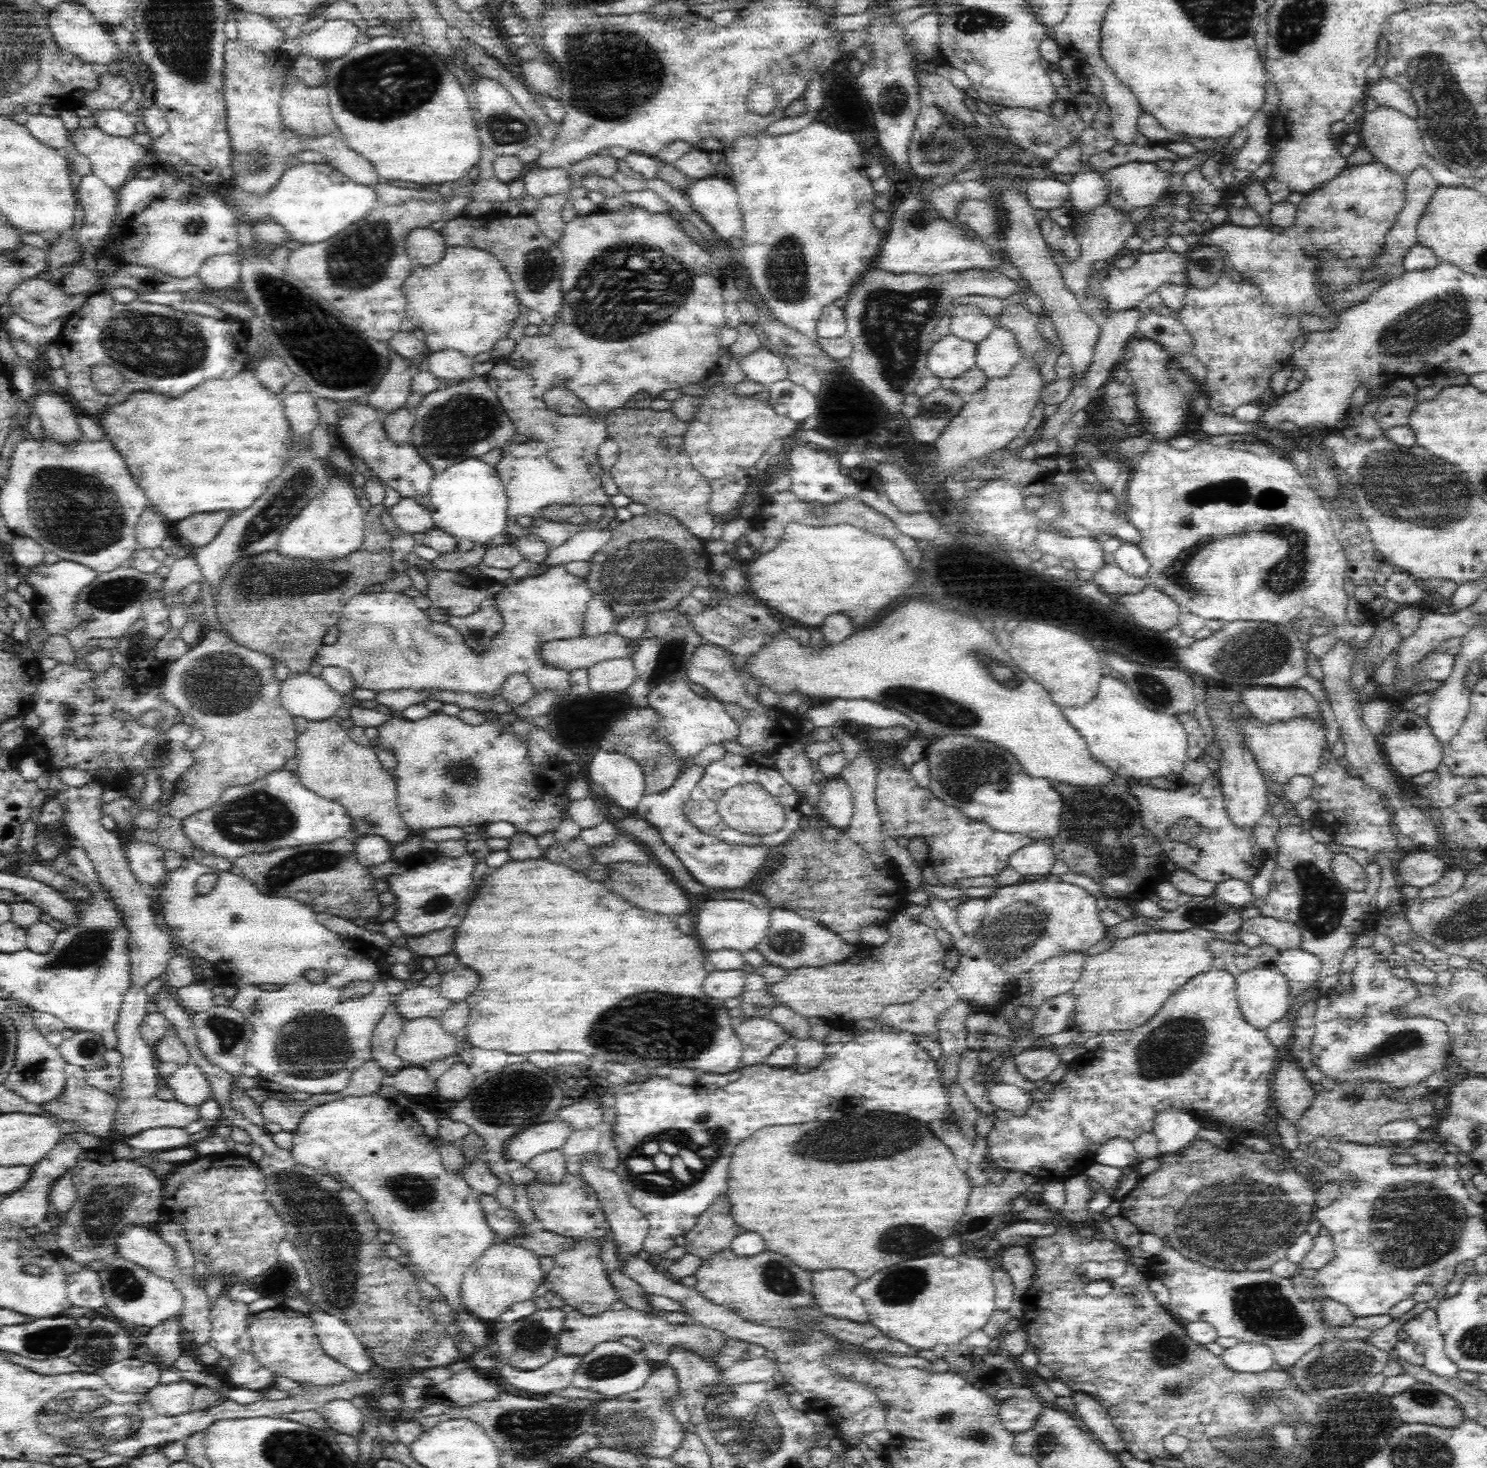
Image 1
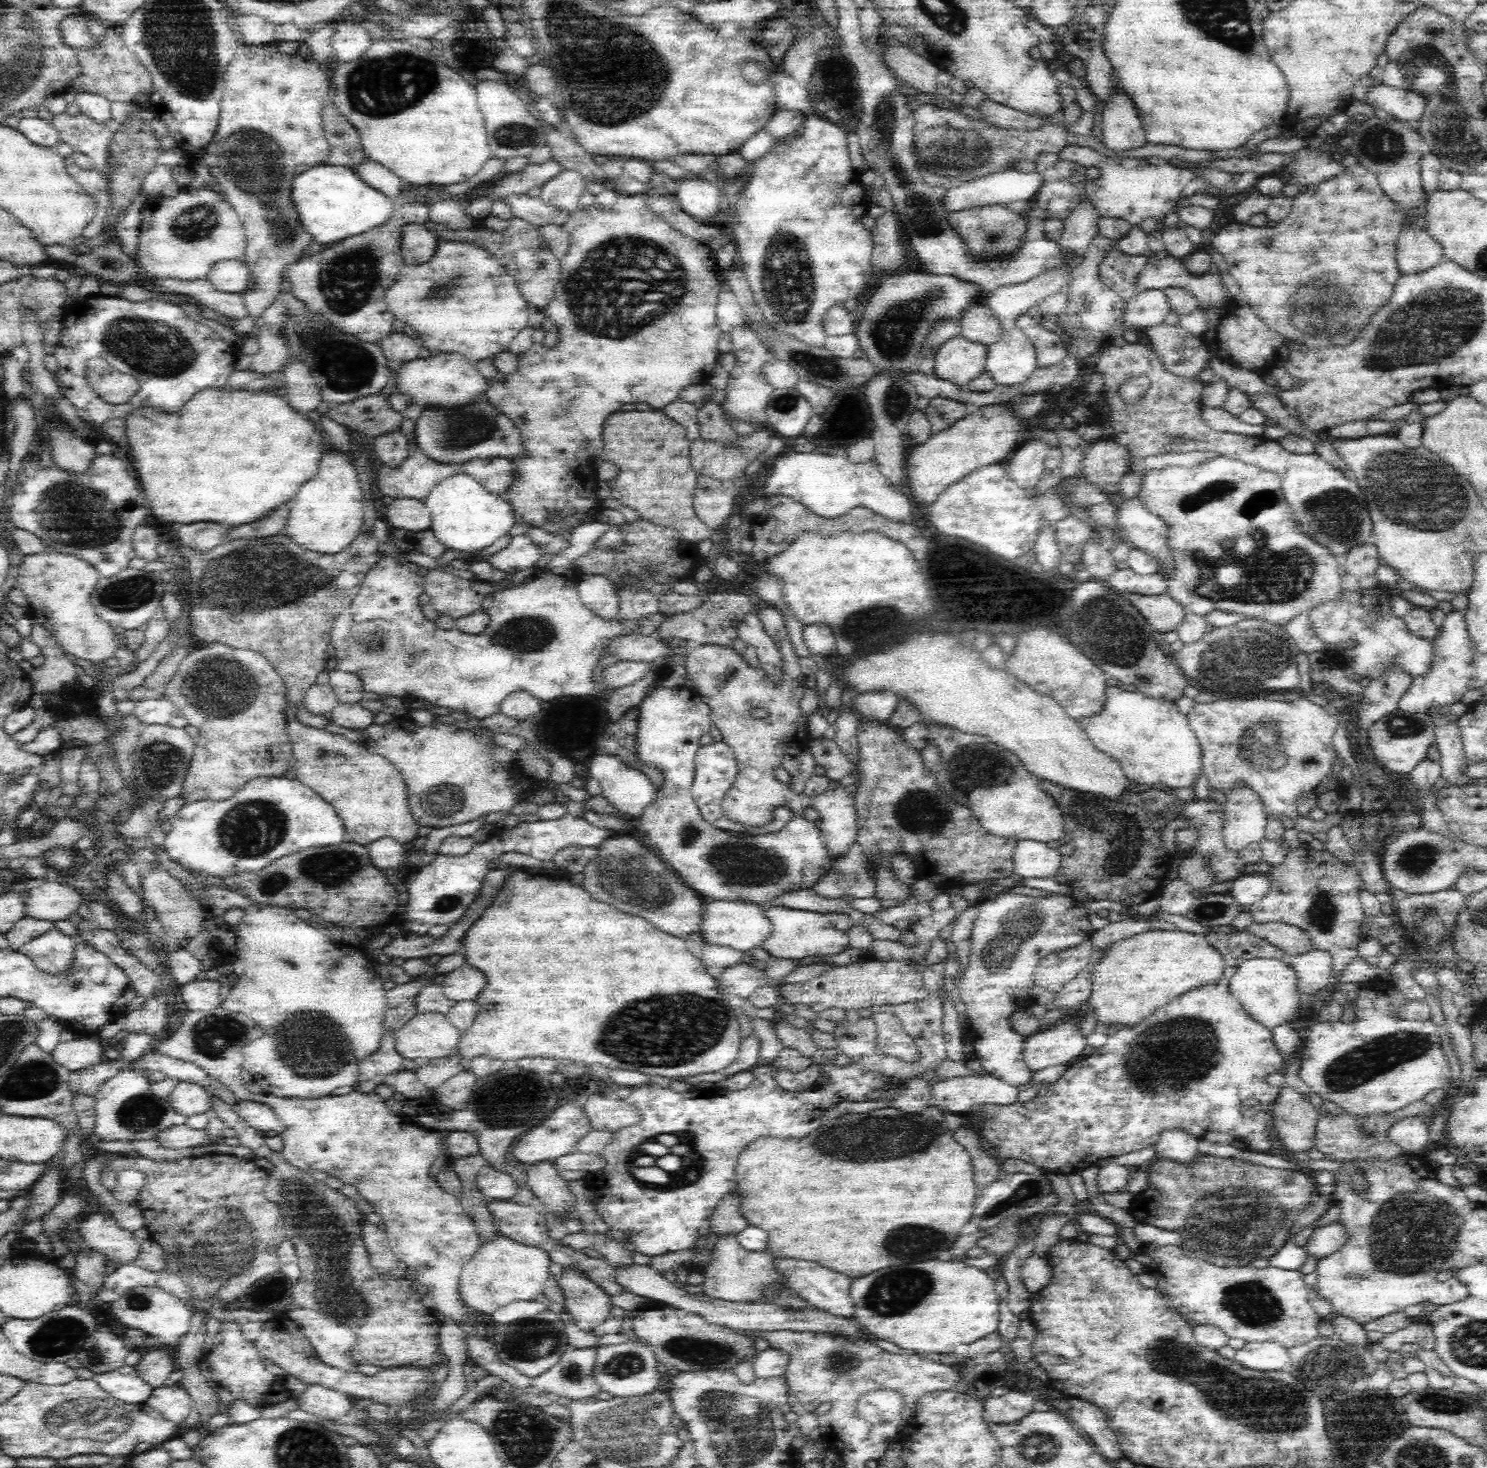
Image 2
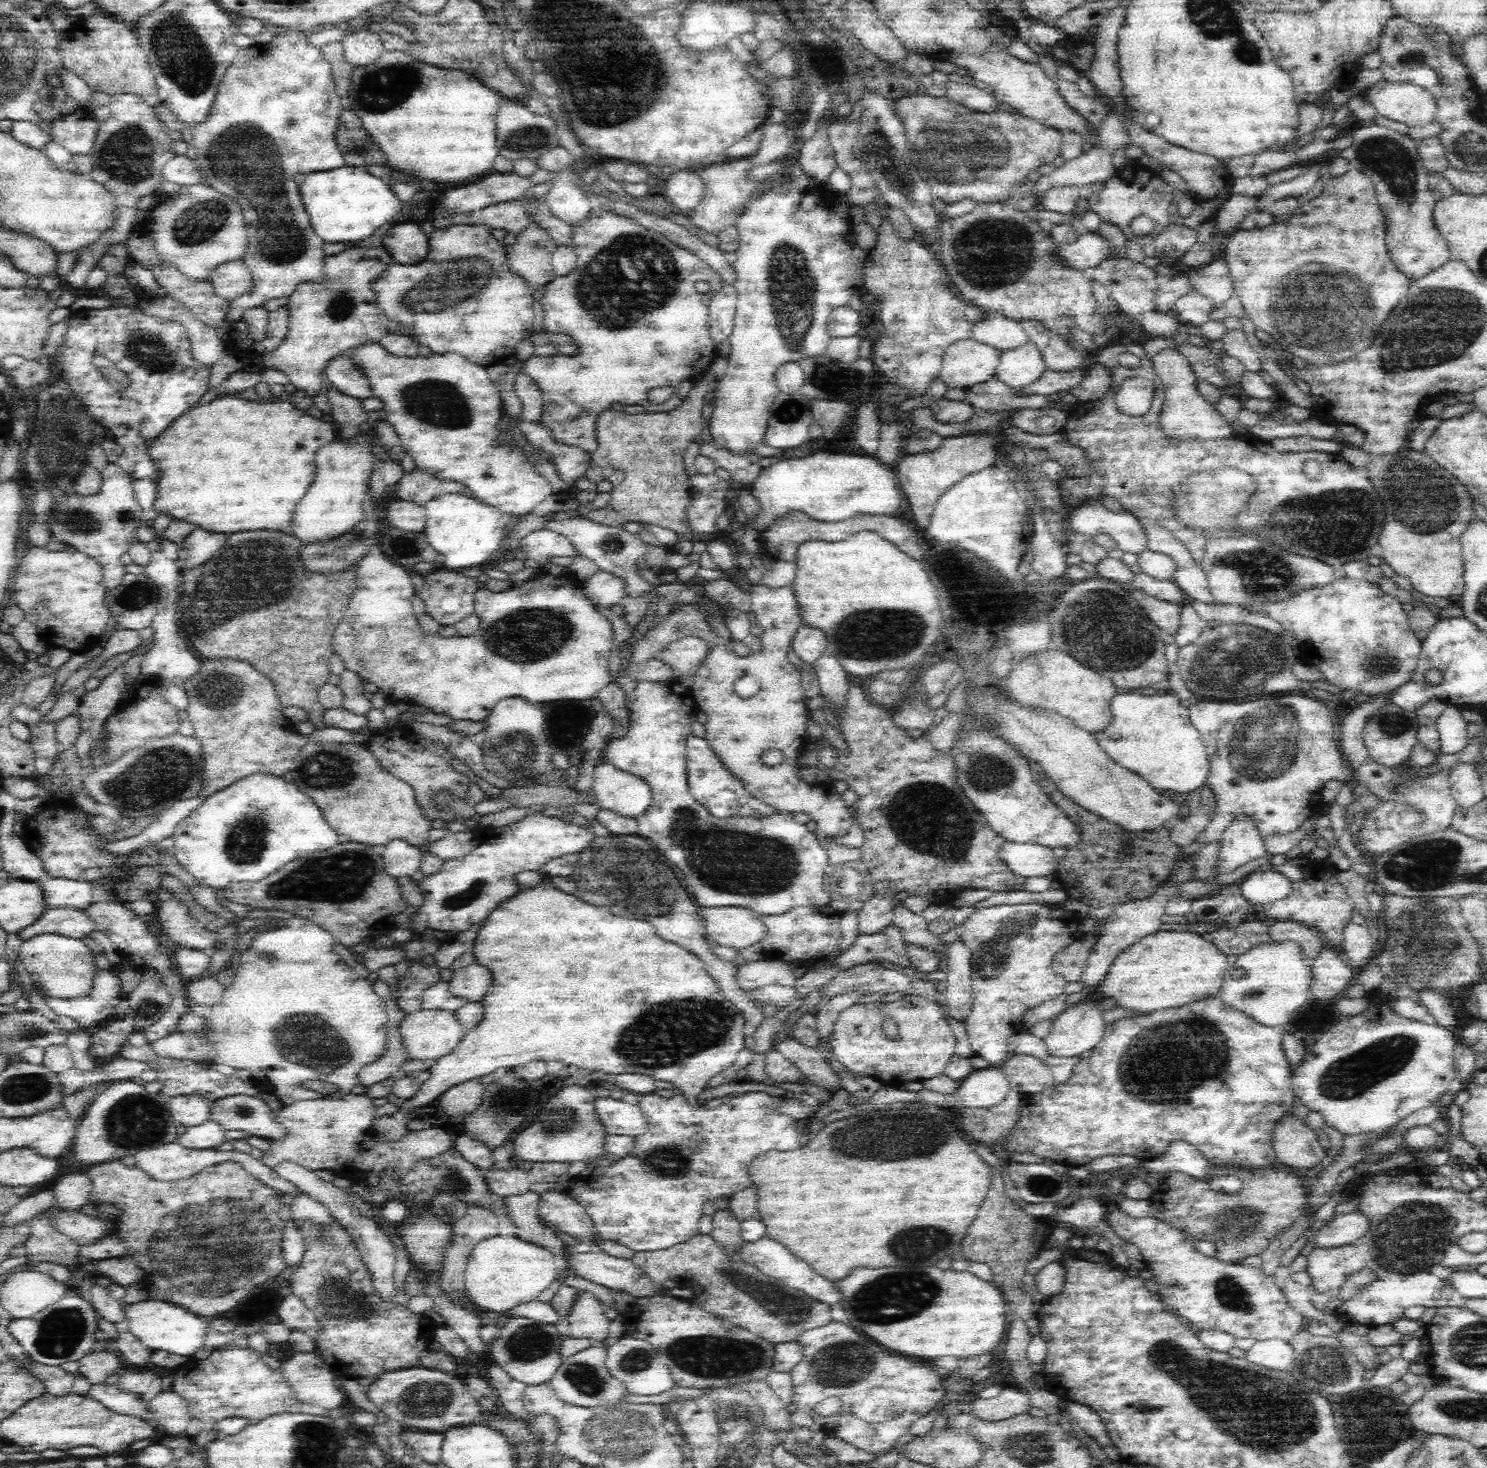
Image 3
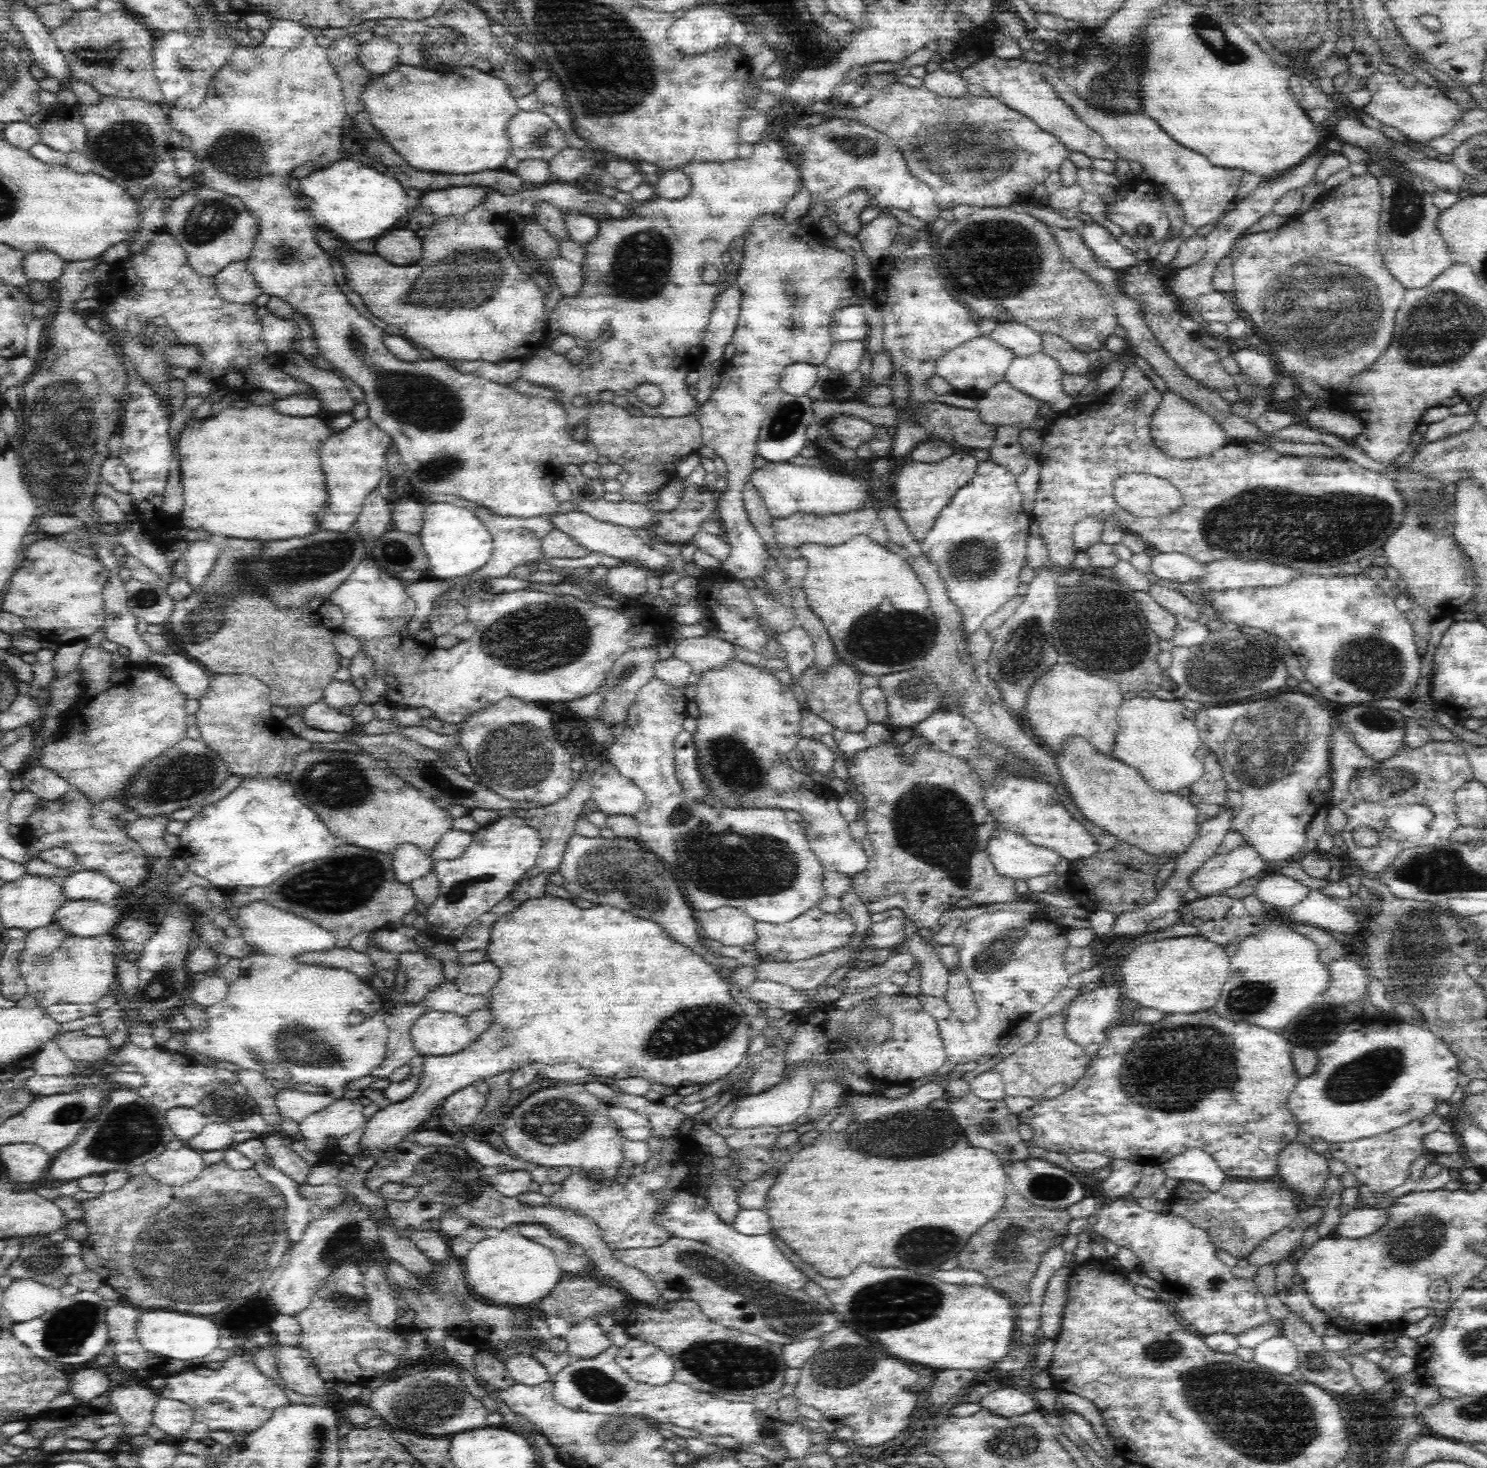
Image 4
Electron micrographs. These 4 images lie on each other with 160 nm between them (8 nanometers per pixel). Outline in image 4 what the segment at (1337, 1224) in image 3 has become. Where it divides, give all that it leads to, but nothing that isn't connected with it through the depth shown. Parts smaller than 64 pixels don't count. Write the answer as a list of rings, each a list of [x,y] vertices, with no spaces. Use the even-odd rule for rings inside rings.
[[[1386,1206],[1352,1209],[1347,1215],[1340,1218],[1335,1231],[1344,1238],[1362,1238],[1374,1234],[1382,1228],[1389,1219],[1389,1210]]]

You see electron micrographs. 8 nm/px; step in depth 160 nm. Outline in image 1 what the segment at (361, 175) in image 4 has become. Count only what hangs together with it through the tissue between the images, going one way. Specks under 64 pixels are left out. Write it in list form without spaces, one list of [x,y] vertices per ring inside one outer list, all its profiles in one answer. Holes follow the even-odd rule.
[[[304,164],[289,168],[284,178],[261,199],[248,197],[240,189],[231,186],[231,196],[241,206],[245,218],[269,218],[280,224],[290,235],[294,245],[310,245],[324,242],[348,226],[364,220],[378,206],[379,197],[372,187],[352,182],[345,174],[324,164]]]

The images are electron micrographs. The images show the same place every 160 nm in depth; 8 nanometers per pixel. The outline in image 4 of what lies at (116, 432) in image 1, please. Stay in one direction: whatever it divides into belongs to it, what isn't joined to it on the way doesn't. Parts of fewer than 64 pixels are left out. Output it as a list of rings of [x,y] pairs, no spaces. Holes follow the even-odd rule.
[[[251,405],[245,409],[228,407],[216,417],[210,417],[203,422],[187,422],[181,430],[178,440],[178,456],[180,456],[180,471],[184,486],[184,507],[180,516],[181,524],[190,530],[203,531],[204,534],[222,534],[228,538],[246,538],[246,540],[288,540],[288,538],[306,538],[314,532],[318,532],[318,514],[322,508],[328,508],[328,490],[324,472],[322,471],[320,448],[331,436],[332,429],[326,426],[321,419],[315,416],[286,416],[278,413],[270,405]]]

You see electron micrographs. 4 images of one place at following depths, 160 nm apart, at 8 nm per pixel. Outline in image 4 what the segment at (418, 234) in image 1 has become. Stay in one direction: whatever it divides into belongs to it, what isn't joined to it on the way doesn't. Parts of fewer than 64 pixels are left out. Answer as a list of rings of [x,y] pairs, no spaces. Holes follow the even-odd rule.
[[[400,225],[375,240],[374,254],[396,266],[414,265],[422,258],[422,238]]]

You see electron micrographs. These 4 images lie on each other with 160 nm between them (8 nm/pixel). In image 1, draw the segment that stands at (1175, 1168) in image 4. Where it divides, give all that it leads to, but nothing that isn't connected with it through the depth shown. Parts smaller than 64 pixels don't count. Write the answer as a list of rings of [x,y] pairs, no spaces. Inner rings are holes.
[[[1178,1109],[1160,1111],[1152,1133],[1157,1138],[1159,1156],[1173,1155],[1187,1149],[1198,1139],[1201,1125],[1192,1114]]]

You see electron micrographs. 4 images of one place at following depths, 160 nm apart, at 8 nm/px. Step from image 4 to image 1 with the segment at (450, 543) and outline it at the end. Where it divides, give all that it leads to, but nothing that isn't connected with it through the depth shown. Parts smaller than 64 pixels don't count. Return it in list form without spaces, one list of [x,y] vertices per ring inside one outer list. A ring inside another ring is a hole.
[[[468,458],[450,466],[432,479],[430,514],[435,528],[454,537],[476,545],[486,545],[496,536],[506,534],[507,497],[495,468],[487,466],[481,458]]]

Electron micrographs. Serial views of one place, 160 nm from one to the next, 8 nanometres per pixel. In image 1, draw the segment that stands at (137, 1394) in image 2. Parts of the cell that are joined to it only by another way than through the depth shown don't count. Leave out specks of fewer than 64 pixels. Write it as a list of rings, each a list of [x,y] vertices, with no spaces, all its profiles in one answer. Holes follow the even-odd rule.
[[[130,1357],[104,1367],[96,1372],[100,1375],[113,1392],[125,1394],[148,1395],[150,1390],[159,1386],[160,1369],[151,1362]]]

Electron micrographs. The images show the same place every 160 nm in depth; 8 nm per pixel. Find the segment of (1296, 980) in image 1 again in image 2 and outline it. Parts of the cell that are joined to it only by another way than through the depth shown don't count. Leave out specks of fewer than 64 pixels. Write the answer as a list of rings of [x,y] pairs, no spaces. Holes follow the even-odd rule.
[[[1312,950],[1300,956],[1286,956],[1288,963],[1298,975],[1298,991],[1306,995],[1316,995],[1339,980],[1334,973],[1333,959],[1327,951]]]

